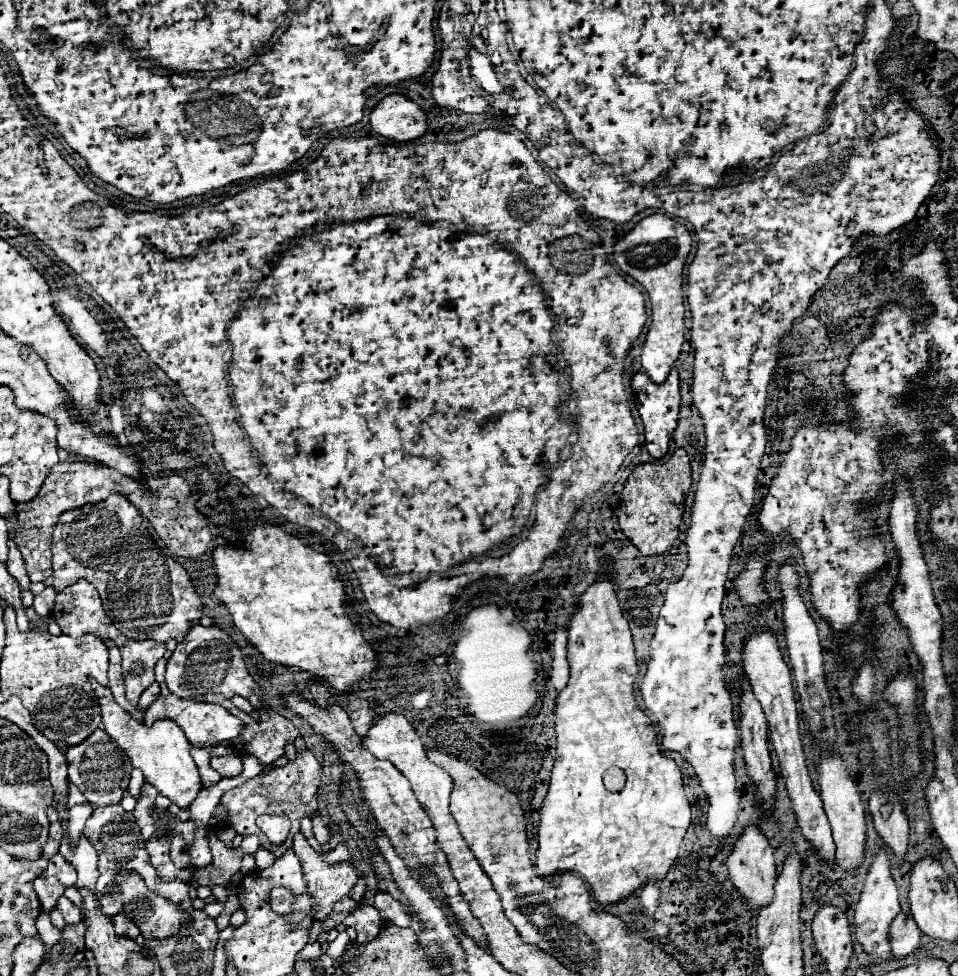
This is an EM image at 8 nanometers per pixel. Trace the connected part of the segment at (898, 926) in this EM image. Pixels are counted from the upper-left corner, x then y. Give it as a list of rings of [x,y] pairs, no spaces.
[[[900,911],[896,915],[896,919],[892,919],[890,931],[888,931],[892,955],[904,957],[904,955],[912,953],[920,945],[920,937],[922,937],[922,933],[910,915]]]

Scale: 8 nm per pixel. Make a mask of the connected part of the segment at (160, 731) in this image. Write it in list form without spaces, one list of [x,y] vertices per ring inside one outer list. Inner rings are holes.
[[[90,679],[90,683],[98,697],[104,731],[126,751],[126,755],[132,759],[132,765],[142,769],[148,783],[152,783],[162,795],[166,795],[178,807],[182,807],[182,809],[188,807],[194,801],[194,797],[198,795],[198,791],[202,789],[202,781],[200,781],[198,767],[190,755],[190,743],[188,743],[188,739],[184,739],[184,731],[180,731],[180,727],[176,727],[176,723],[172,723],[172,719],[158,719],[152,727],[148,727],[146,723],[134,719],[128,711],[124,711],[114,701],[114,695],[108,687],[104,687],[92,679]]]

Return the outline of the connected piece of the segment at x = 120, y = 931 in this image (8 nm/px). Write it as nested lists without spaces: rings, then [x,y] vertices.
[[[120,911],[120,913],[114,917],[114,921],[116,921],[116,935],[126,935],[126,937],[130,937],[130,939],[136,939],[136,937],[140,935],[140,929],[126,917],[124,911]]]

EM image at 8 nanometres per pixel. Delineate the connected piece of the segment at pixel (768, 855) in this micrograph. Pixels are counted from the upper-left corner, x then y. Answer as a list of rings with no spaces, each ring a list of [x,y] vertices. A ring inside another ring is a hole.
[[[750,823],[744,827],[744,831],[736,837],[736,845],[726,861],[728,865],[728,871],[732,875],[732,883],[734,887],[742,893],[742,897],[748,899],[748,903],[754,907],[754,909],[760,909],[764,907],[766,903],[772,901],[772,887],[774,887],[774,881],[776,881],[776,863],[774,863],[774,855],[772,855],[772,847],[766,839],[766,835],[760,831],[760,827],[756,823]]]

